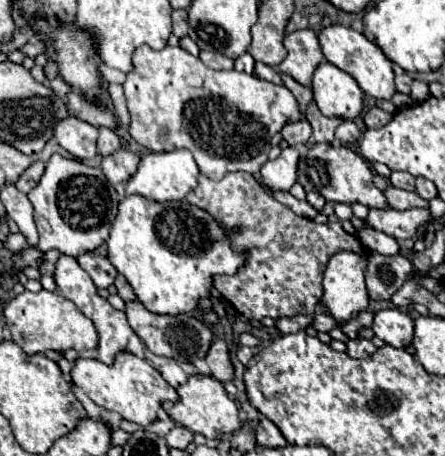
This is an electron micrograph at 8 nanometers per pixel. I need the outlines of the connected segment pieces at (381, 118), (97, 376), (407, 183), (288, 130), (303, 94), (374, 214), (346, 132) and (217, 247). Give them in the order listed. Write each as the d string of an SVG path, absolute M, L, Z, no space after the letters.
M371 107L371 109L363 115L367 127L385 127L385 125L391 121L391 117L393 117L391 113L387 113L387 111L379 109L379 107Z
M121 351L111 367L99 363L97 359L81 357L73 365L71 379L91 401L109 411L117 411L123 419L143 427L157 419L157 411L161 409L163 401L179 401L177 391L161 377L161 373L153 369L147 359L139 359L129 351Z
M393 171L389 181L393 187L399 187L399 189L407 189L407 191L415 189L415 179L411 179L411 175L407 175L403 171Z
M301 119L301 121L291 121L291 123L283 125L281 135L283 135L283 139L285 139L289 145L299 145L299 143L305 143L305 141L311 137L311 125L309 125L305 119Z
M281 75L281 77L283 77L285 87L287 87L287 89L293 93L293 97L297 99L299 109L301 109L301 115L305 115L309 103L313 101L313 93L311 93L311 89L309 89L309 87L303 87L301 83L297 83L297 81L295 81L293 77L289 77L289 75Z
M393 207L387 209L371 209L367 217L367 225L373 229L379 229L395 239L411 239L417 231L419 225L429 223L429 211L423 209L407 209L407 211L397 211Z
M343 121L343 123L337 127L337 131L335 131L335 137L337 137L339 141L347 143L349 147L353 147L353 145L359 141L359 137L361 137L361 131L359 131L359 127L357 127L353 121Z
M129 195L119 203L119 213L111 223L111 235L107 239L107 257L115 269L129 281L137 299L159 315L179 315L193 311L201 299L209 297L213 275L231 275L243 265L243 255L231 251L223 229L215 223L207 211L193 207L185 201L155 203L141 195Z

